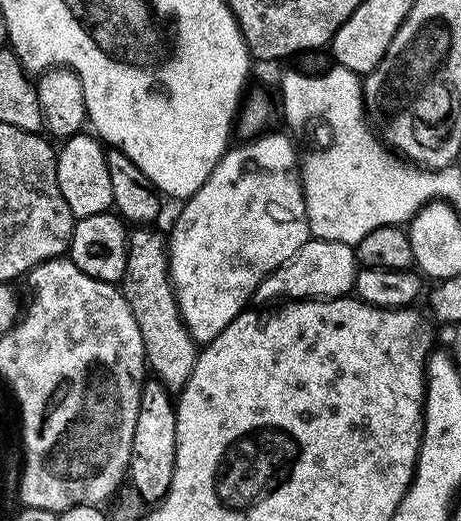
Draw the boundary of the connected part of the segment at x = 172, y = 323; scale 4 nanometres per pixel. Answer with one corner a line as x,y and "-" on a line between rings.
137,228
130,233
127,268
119,289
135,316
135,324
139,324
145,361
152,377
161,382
166,390
180,392
195,368
199,346
189,335
177,307
177,298
173,294
166,235
155,229
157,228

